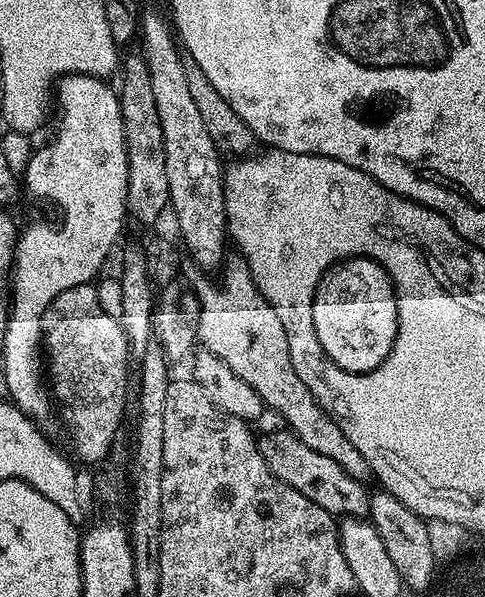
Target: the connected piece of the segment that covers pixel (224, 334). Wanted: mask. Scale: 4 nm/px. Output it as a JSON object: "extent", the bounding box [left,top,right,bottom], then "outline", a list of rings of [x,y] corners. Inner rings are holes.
{"extent":[195,258,373,482],"outline":[[[242,258],[228,259],[221,269],[219,284],[210,284],[207,280],[199,280],[195,284],[195,292],[199,295],[199,324],[197,320],[197,336],[204,342],[206,351],[221,358],[233,370],[237,378],[249,382],[253,390],[263,400],[268,409],[279,412],[286,427],[309,450],[317,450],[317,454],[325,454],[325,458],[333,458],[349,478],[357,478],[364,482],[372,479],[373,473],[369,462],[345,438],[345,430],[341,430],[339,421],[324,410],[315,393],[301,382],[297,370],[293,370],[293,362],[289,358],[289,338],[285,334],[285,326],[281,326],[281,318],[277,318],[277,310],[269,306],[253,282],[253,274]]]}

